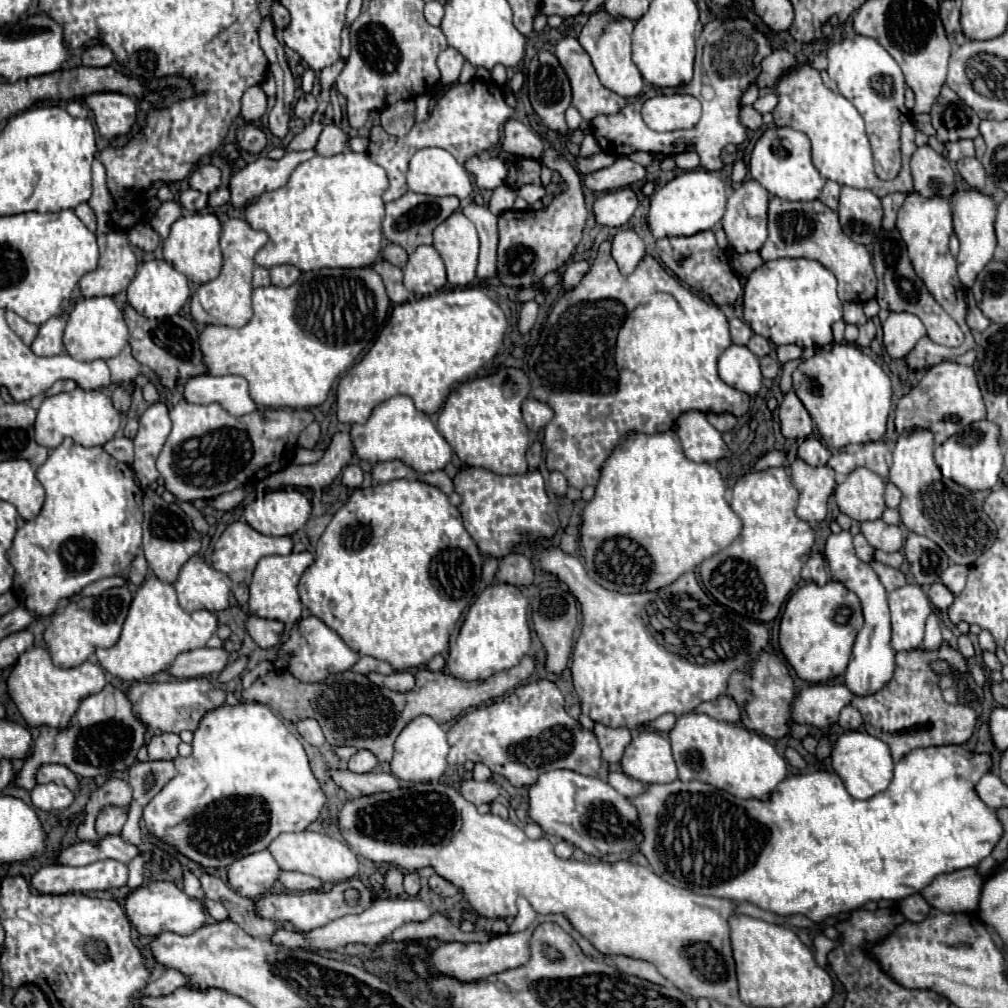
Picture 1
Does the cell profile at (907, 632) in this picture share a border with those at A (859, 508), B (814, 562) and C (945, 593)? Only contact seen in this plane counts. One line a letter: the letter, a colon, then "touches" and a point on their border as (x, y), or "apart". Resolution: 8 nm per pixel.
A: apart
B: apart
C: touches (929, 599)

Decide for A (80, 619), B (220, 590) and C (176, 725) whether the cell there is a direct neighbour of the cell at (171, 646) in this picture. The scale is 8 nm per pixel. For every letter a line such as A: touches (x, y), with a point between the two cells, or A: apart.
A: touches (121, 628)
B: touches (186, 610)
C: touches (143, 681)

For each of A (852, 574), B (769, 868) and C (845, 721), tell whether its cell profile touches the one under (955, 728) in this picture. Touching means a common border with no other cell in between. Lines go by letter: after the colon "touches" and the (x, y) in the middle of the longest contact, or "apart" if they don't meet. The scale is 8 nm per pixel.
A: touches (886, 683)
B: touches (929, 747)
C: touches (858, 712)

